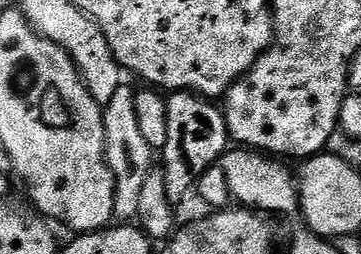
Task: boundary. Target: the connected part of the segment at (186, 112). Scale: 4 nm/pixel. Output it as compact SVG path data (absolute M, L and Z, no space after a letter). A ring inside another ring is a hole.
M171 91L166 101L168 110L168 142L160 149L160 156L166 165L166 185L168 186L168 198L170 203L178 206L189 192L195 191L198 180L209 170L217 165L228 151L228 133L226 131L226 118L221 107L217 103L203 98L197 92L176 92Z

